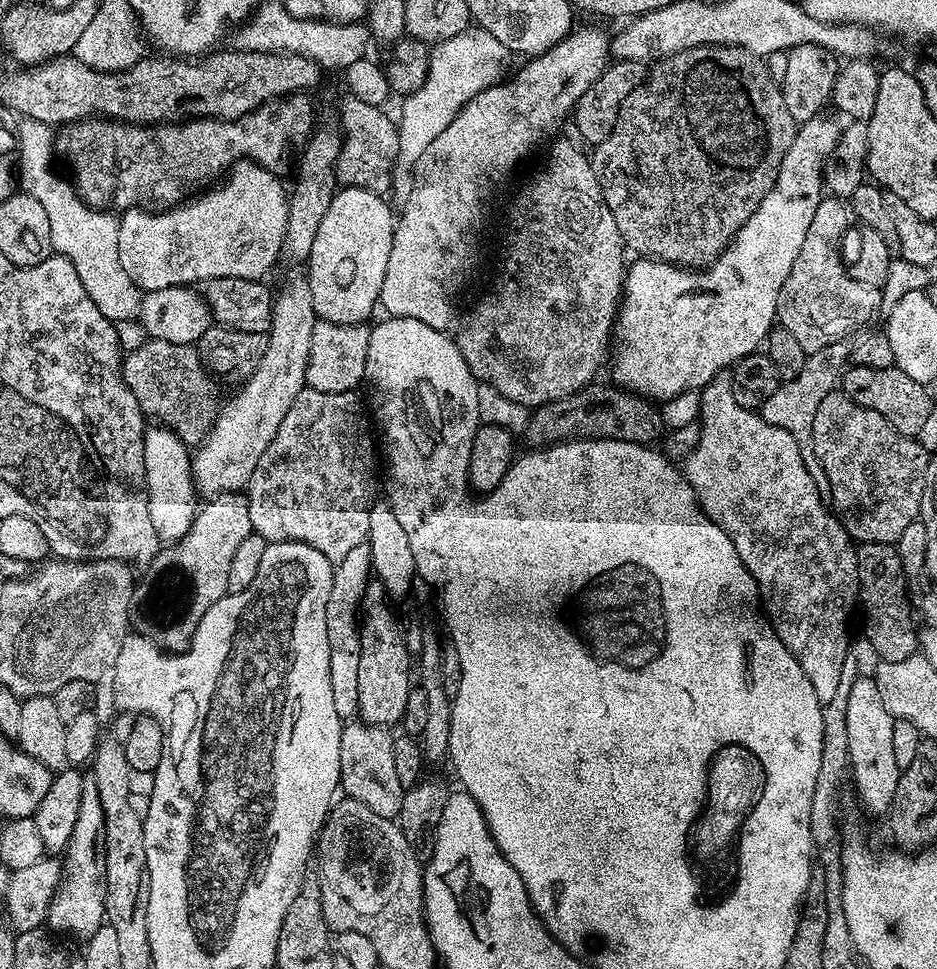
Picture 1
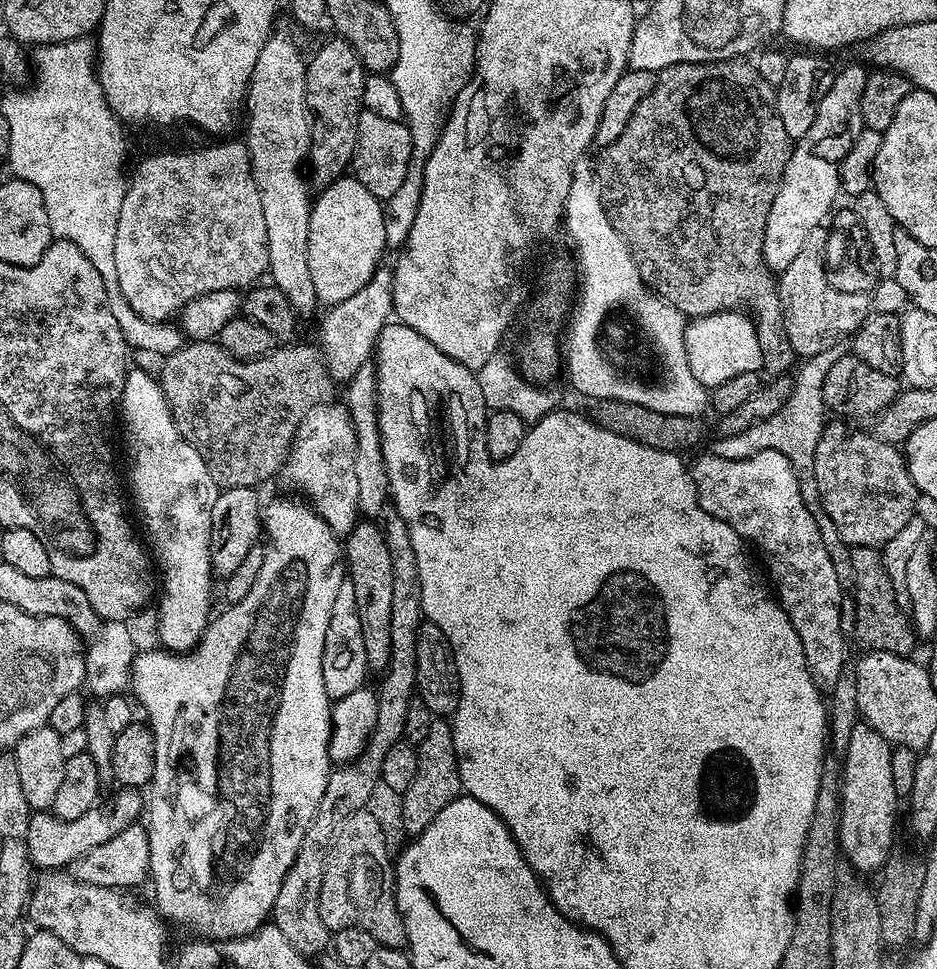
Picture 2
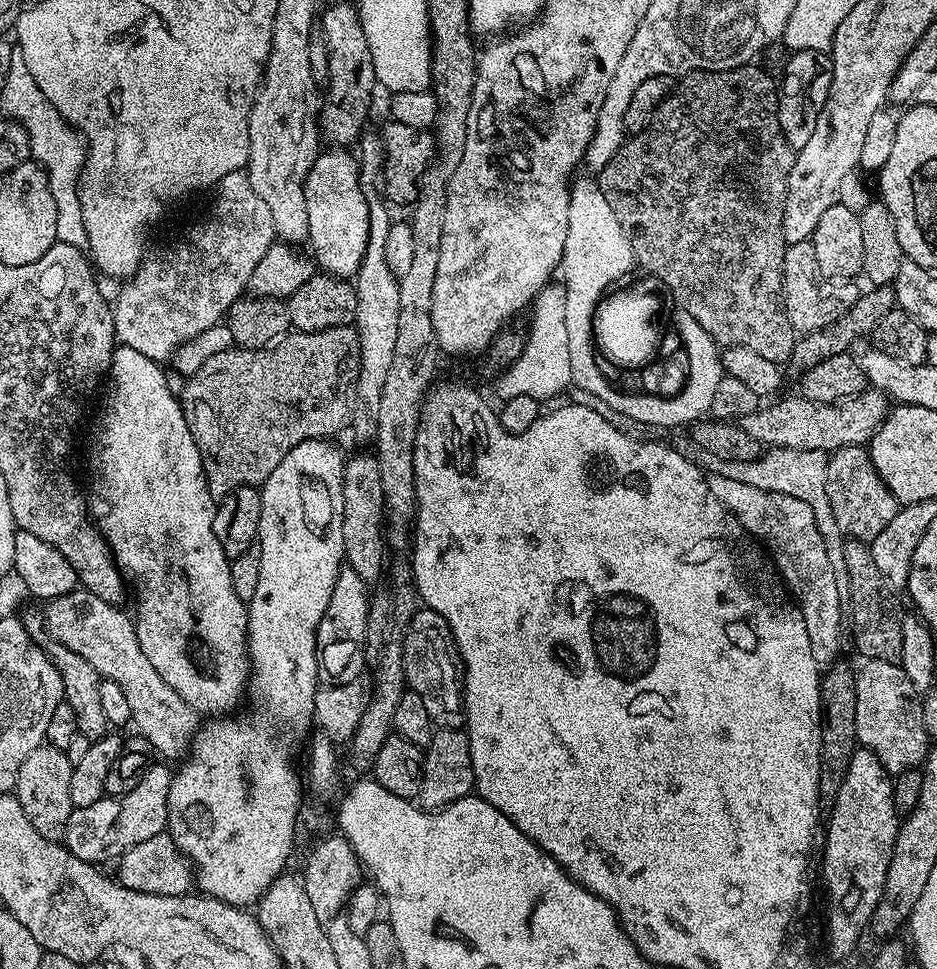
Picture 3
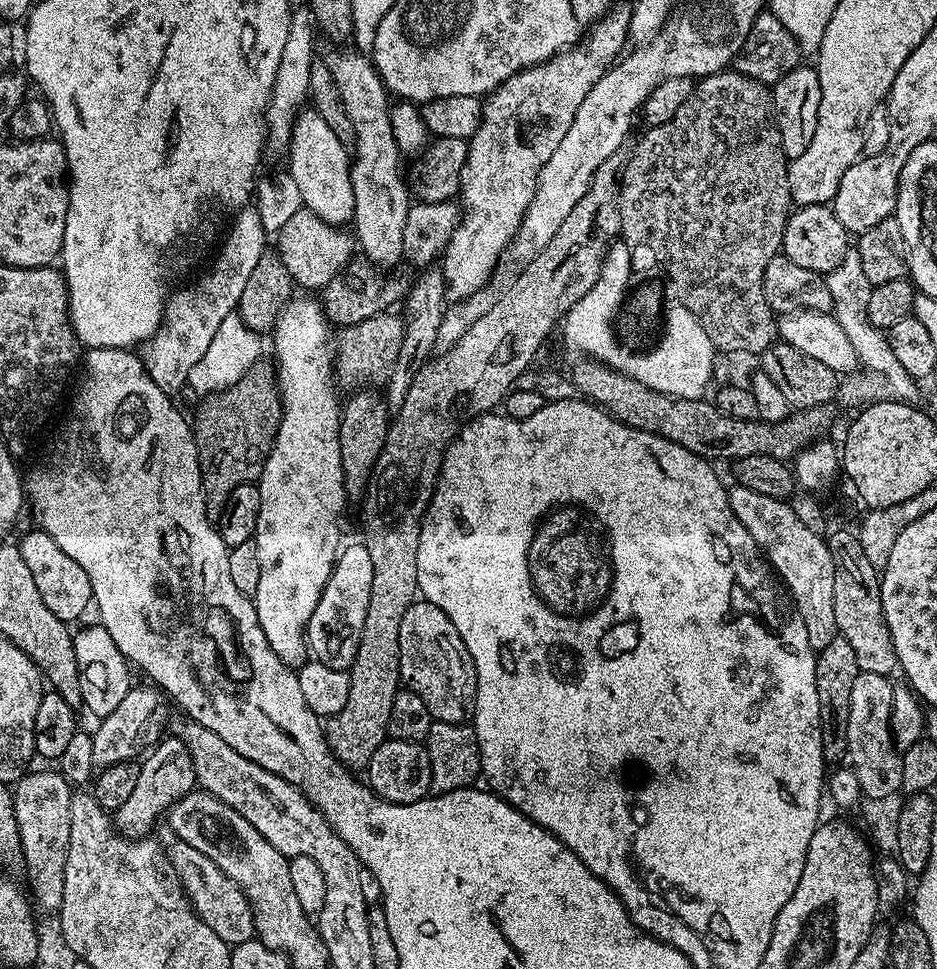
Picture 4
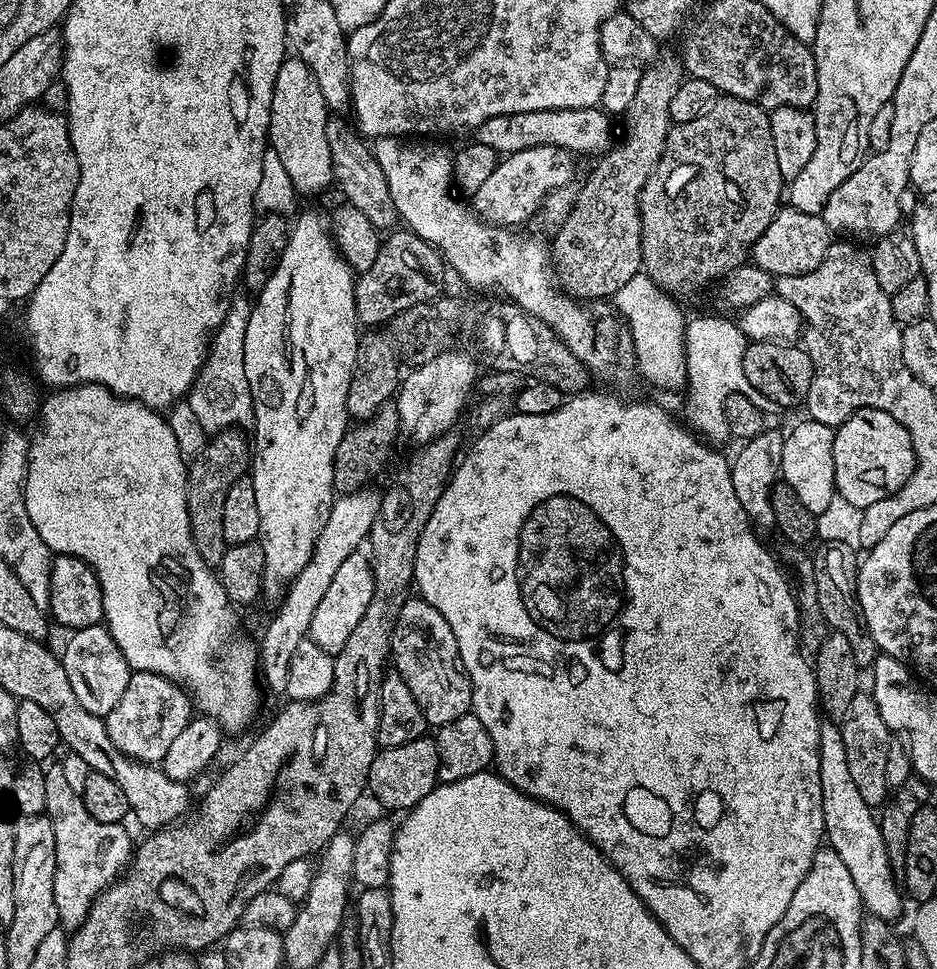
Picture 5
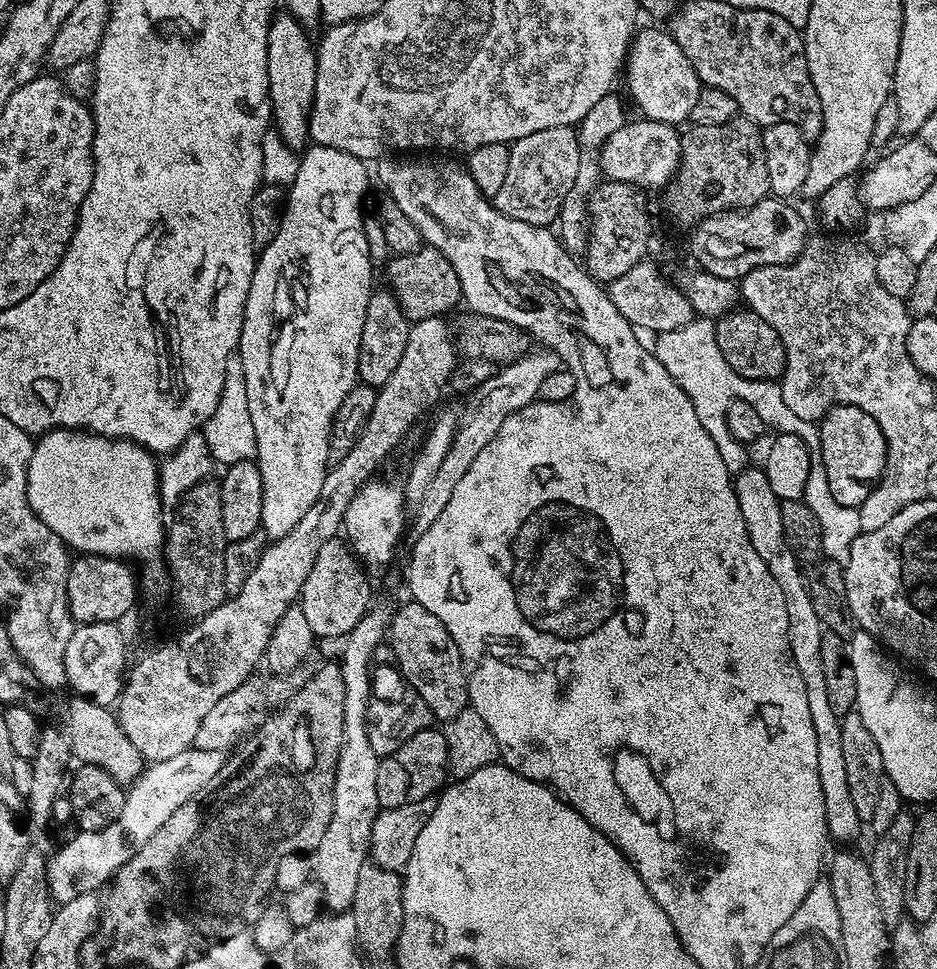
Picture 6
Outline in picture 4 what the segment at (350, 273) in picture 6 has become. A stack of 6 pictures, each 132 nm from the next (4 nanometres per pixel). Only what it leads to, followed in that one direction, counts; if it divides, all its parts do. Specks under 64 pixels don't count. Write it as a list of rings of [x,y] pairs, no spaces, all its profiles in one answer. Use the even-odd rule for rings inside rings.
[[[300,295],[281,308],[270,332],[277,360],[274,375],[276,387],[280,389],[280,425],[258,481],[260,509],[254,537],[258,562],[262,566],[254,597],[258,622],[262,622],[262,630],[266,630],[270,650],[289,666],[299,666],[309,659],[306,633],[310,614],[314,614],[314,606],[318,606],[318,598],[342,548],[339,520],[346,505],[342,458],[338,450],[342,400],[336,397],[338,381],[334,375],[334,344],[330,336],[328,340],[330,322],[324,317],[319,299],[311,300],[308,297],[311,295]]]

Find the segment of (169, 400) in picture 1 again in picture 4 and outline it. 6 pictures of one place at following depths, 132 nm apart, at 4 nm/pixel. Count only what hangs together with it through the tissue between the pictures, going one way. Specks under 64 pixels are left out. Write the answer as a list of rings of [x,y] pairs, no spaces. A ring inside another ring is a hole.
[[[379,312],[374,318],[366,318],[366,322],[339,329],[340,337],[335,337],[334,340],[334,375],[341,389],[359,390],[385,383],[386,374],[391,372],[402,350],[404,337],[403,319],[399,315],[392,315]],[[260,362],[241,380],[234,382],[234,386],[203,397],[199,403],[196,408],[196,420],[194,416],[194,439],[198,450],[206,514],[209,520],[216,522],[219,521],[220,512],[224,508],[224,503],[228,501],[230,490],[234,490],[234,486],[250,484],[260,479],[280,425],[280,389],[276,387],[273,369],[269,365],[267,368],[264,362]]]

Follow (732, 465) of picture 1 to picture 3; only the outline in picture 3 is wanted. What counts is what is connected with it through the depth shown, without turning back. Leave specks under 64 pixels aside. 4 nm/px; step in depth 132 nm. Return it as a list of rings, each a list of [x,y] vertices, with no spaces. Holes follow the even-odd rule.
[[[709,475],[708,485],[710,494],[722,502],[726,511],[733,512],[744,531],[762,545],[781,581],[800,605],[800,613],[806,622],[806,634],[810,634],[814,662],[821,666],[837,663],[842,656],[840,630],[846,618],[838,602],[834,570],[830,566],[830,558],[826,558],[826,546],[822,542],[818,522],[814,522],[814,510],[790,494],[758,490],[758,486],[746,486],[731,478]]]

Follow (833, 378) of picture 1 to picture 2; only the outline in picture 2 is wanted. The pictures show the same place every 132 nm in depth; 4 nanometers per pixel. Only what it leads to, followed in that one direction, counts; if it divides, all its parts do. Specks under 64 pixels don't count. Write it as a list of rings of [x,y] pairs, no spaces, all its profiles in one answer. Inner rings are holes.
[[[843,339],[834,346],[807,357],[799,365],[800,370],[798,368],[795,371],[789,397],[786,398],[785,404],[776,414],[750,426],[748,430],[744,430],[736,437],[717,439],[715,441],[716,448],[714,448],[715,455],[733,458],[752,456],[762,450],[778,450],[778,454],[786,454],[786,458],[790,458],[790,462],[796,468],[796,476],[800,479],[800,489],[804,495],[804,501],[810,514],[814,514],[814,522],[820,528],[822,542],[826,542],[826,554],[830,554],[830,558],[834,562],[834,571],[838,574],[840,591],[844,593],[840,598],[840,629],[846,638],[855,637],[856,634],[856,600],[850,594],[854,590],[854,562],[849,544],[842,538],[842,534],[838,534],[838,526],[834,526],[834,522],[830,522],[830,514],[826,514],[826,506],[822,506],[820,501],[818,482],[814,478],[814,454],[818,450],[818,438],[822,438],[822,430],[826,423],[826,417],[824,417],[826,409],[822,394],[826,374],[830,374],[830,369],[834,366],[834,362],[838,362],[838,358],[849,355],[849,352],[849,341]]]

